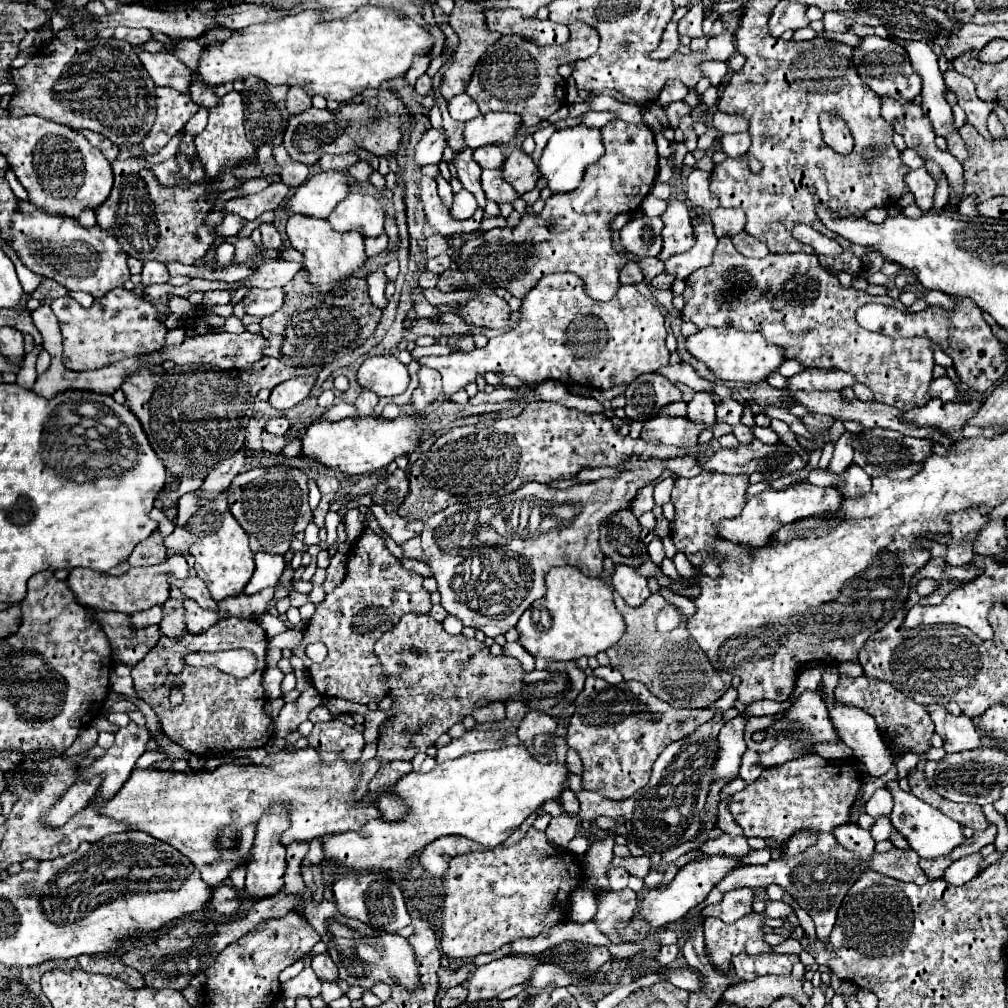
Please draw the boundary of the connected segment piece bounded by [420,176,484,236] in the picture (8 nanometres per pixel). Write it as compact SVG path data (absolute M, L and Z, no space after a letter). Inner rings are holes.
M422 176L422 182L420 182L420 188L422 188L422 204L424 204L424 212L426 212L426 218L428 222L442 234L442 236L454 236L458 232L476 232L480 228L480 222L482 222L482 216L484 212L482 210L476 210L474 218L470 220L454 220L450 216L450 212L444 208L438 192L436 192L436 180L434 178L428 178L428 176Z

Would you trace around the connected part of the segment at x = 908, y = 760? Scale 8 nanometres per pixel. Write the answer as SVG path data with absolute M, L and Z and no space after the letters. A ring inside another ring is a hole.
M902 754L902 756L896 758L894 764L896 764L896 770L898 770L896 780L902 780L904 776L908 776L908 770L918 764L918 754Z

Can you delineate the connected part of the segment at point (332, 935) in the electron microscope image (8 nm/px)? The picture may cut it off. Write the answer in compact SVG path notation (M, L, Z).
M314 902L306 904L306 916L308 922L314 926L314 930L322 936L322 942L328 946L328 954L336 962L340 970L340 980L346 980L350 986L360 986L364 990L370 990L376 982L384 982L388 986L402 984L410 992L418 988L418 968L416 968L416 956L410 942L398 934L390 934L384 930L372 930L370 926L364 926L362 922L344 918L334 902L322 902L320 906L314 906Z

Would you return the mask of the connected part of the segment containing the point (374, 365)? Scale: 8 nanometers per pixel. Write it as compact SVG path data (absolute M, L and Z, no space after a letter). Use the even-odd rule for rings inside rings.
M370 356L358 368L358 384L380 398L400 396L408 382L408 368L396 356Z

